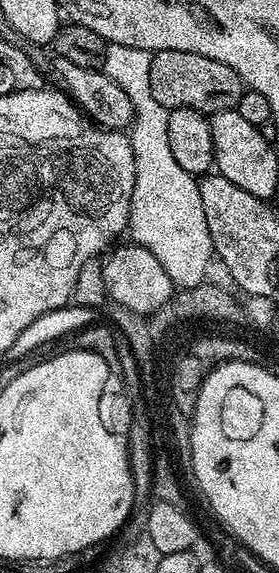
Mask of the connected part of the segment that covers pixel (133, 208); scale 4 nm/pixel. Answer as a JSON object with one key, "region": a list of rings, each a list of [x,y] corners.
{"region":[[[109,44],[106,52],[106,60],[101,65],[101,70],[116,83],[120,88],[124,89],[124,93],[128,95],[128,99],[132,103],[134,110],[133,122],[128,127],[128,138],[130,141],[130,148],[134,154],[134,188],[132,189],[132,201],[130,202],[130,221],[128,224],[128,235],[131,235],[133,242],[137,246],[148,249],[148,253],[152,253],[152,257],[156,257],[156,261],[160,261],[160,265],[164,265],[164,273],[168,273],[169,279],[177,288],[190,289],[203,284],[205,280],[206,270],[210,267],[210,259],[215,258],[214,242],[208,233],[208,221],[204,221],[204,204],[200,202],[200,189],[198,188],[198,179],[190,175],[184,169],[180,169],[180,164],[177,163],[176,157],[172,157],[172,149],[168,145],[168,108],[160,105],[160,101],[156,101],[156,97],[152,94],[152,77],[150,76],[150,56],[151,52],[144,49],[132,49],[132,45],[116,45]]]}

